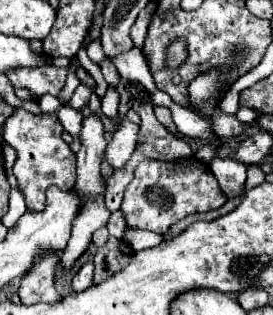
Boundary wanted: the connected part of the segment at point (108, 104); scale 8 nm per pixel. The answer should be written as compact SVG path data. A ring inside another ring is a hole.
M112 86L108 88L106 96L102 98L102 114L106 118L116 118L116 114L118 114L118 92Z

